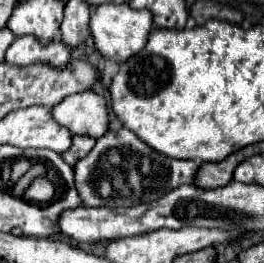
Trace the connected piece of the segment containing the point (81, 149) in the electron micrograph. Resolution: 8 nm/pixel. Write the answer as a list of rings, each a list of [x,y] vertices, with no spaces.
[[[73,136],[73,142],[71,142],[71,148],[67,152],[61,154],[61,158],[67,162],[67,164],[75,164],[77,160],[81,160],[81,156],[87,156],[89,150],[93,148],[95,144],[95,138],[91,136]]]

